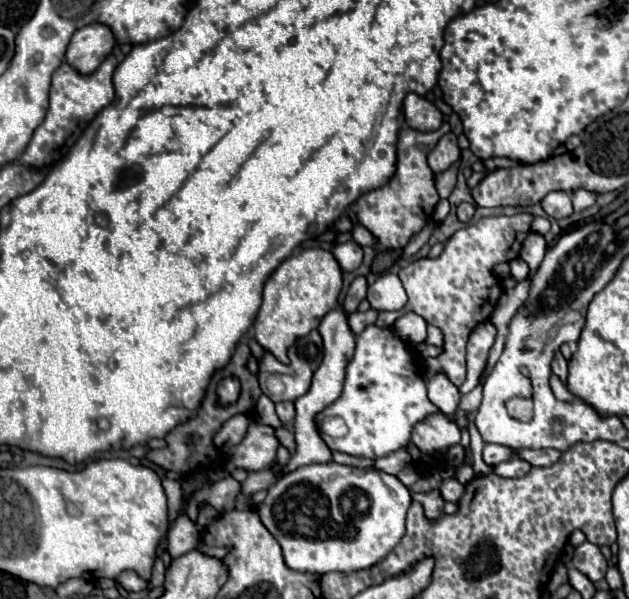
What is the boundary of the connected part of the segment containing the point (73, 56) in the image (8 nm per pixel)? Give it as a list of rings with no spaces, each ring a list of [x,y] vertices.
[[[90,23],[86,27],[80,27],[72,35],[66,51],[66,61],[80,73],[88,75],[98,69],[98,65],[110,55],[114,45],[116,39],[110,27],[102,23]]]

